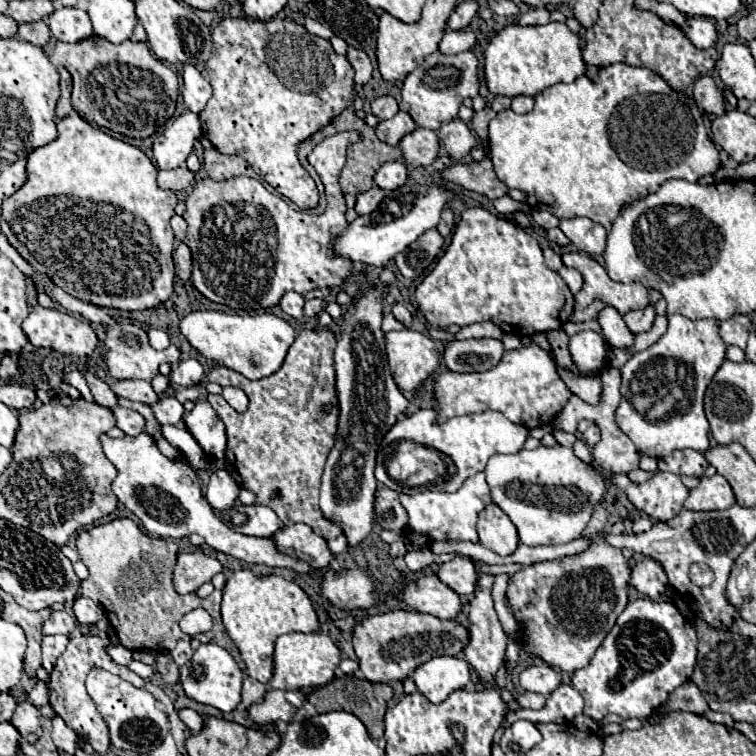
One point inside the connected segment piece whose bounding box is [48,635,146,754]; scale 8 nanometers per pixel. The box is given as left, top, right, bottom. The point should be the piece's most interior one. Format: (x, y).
(68, 696)

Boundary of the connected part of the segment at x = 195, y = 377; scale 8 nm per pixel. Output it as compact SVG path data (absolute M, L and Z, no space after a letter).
M186 359L186 361L178 361L178 363L172 367L170 381L172 381L172 385L176 385L176 387L192 387L192 385L200 383L202 375L204 375L202 365L200 365L196 359Z

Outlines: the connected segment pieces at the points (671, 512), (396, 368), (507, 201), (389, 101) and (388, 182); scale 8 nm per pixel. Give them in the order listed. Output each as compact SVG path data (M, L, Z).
M658 471L646 483L632 483L624 475L606 477L612 485L626 491L632 505L644 513L648 513L654 521L670 521L684 507L684 499L688 497L688 489L682 483L680 475Z
M412 329L386 333L386 355L392 377L402 391L420 387L440 361L434 341Z
M502 197L502 199L496 199L496 201L492 201L492 203L494 203L494 207L496 207L496 211L498 211L500 215L508 215L508 213L512 213L512 211L516 211L516 209L524 209L524 211L530 215L530 209L528 209L526 203L518 203L518 201L510 199L510 197Z
M378 97L376 101L372 101L372 113L380 119L380 121L386 121L386 119L392 119L396 113L398 113L398 103L394 97Z
M388 161L384 163L376 175L374 175L374 181L380 189L384 191L392 191L392 189L398 189L400 185L404 185L408 179L408 171L406 171L406 165L400 163L400 161Z

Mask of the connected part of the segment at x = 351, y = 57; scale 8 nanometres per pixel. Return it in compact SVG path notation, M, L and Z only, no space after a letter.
M348 47L348 61L352 63L354 71L356 71L356 85L364 85L372 79L372 63L368 59L368 55L362 51L362 49L356 49L356 47Z

